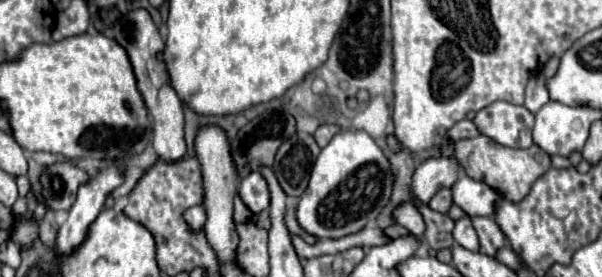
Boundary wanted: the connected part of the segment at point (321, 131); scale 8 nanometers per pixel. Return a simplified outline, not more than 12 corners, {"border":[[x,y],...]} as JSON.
{"border":[[320,125],[316,129],[318,145],[328,145],[336,133],[340,133],[338,125]]}

